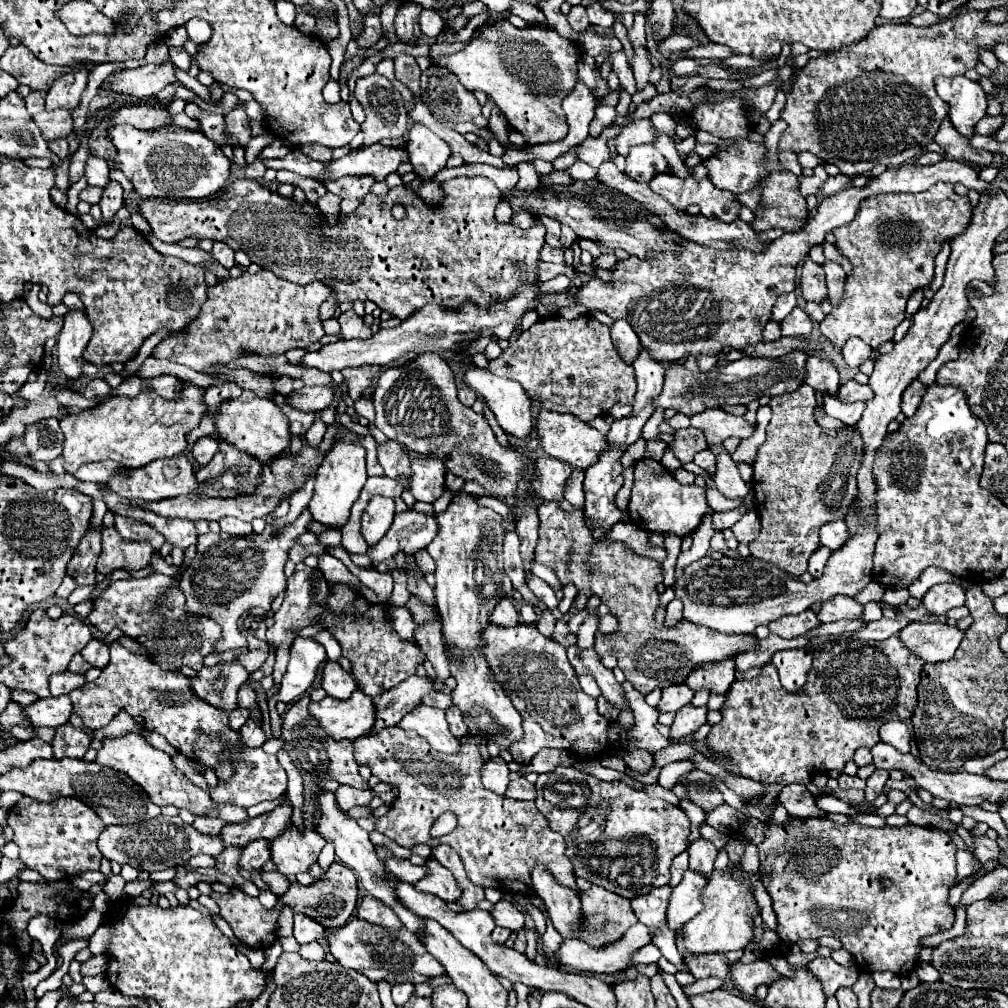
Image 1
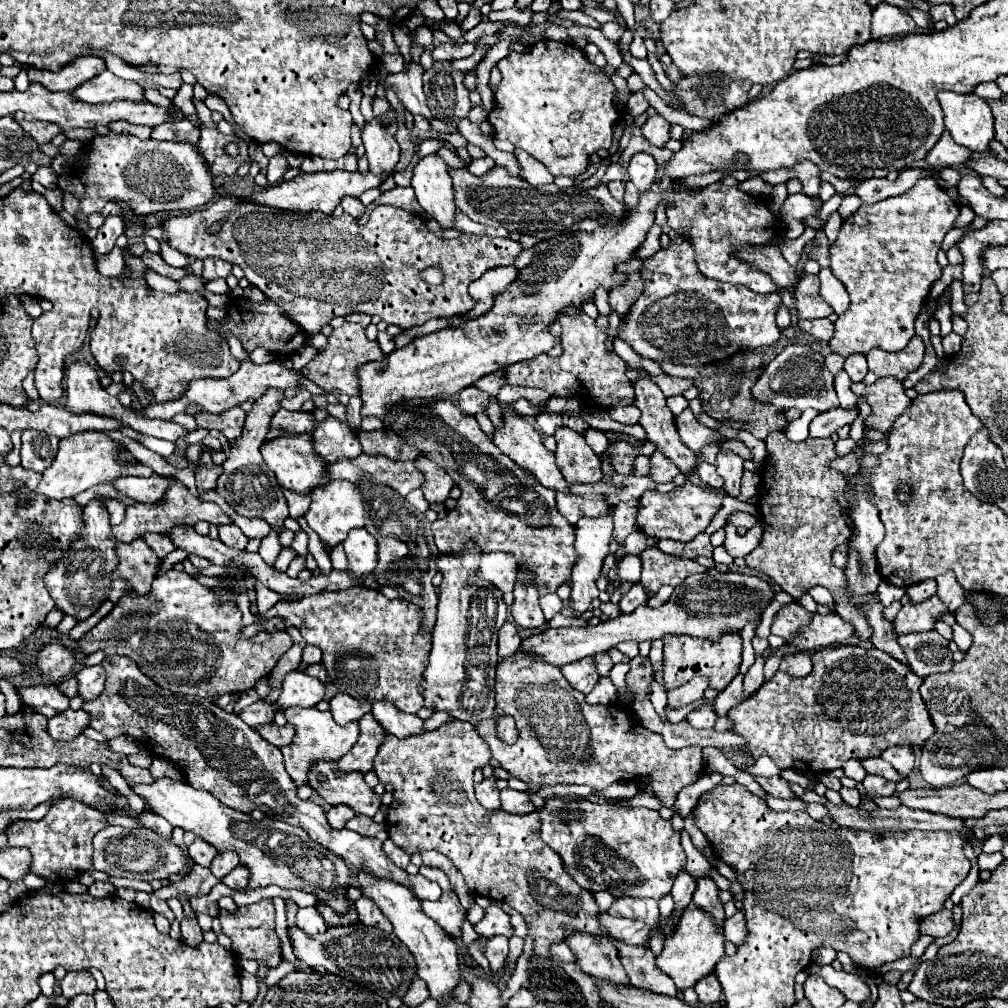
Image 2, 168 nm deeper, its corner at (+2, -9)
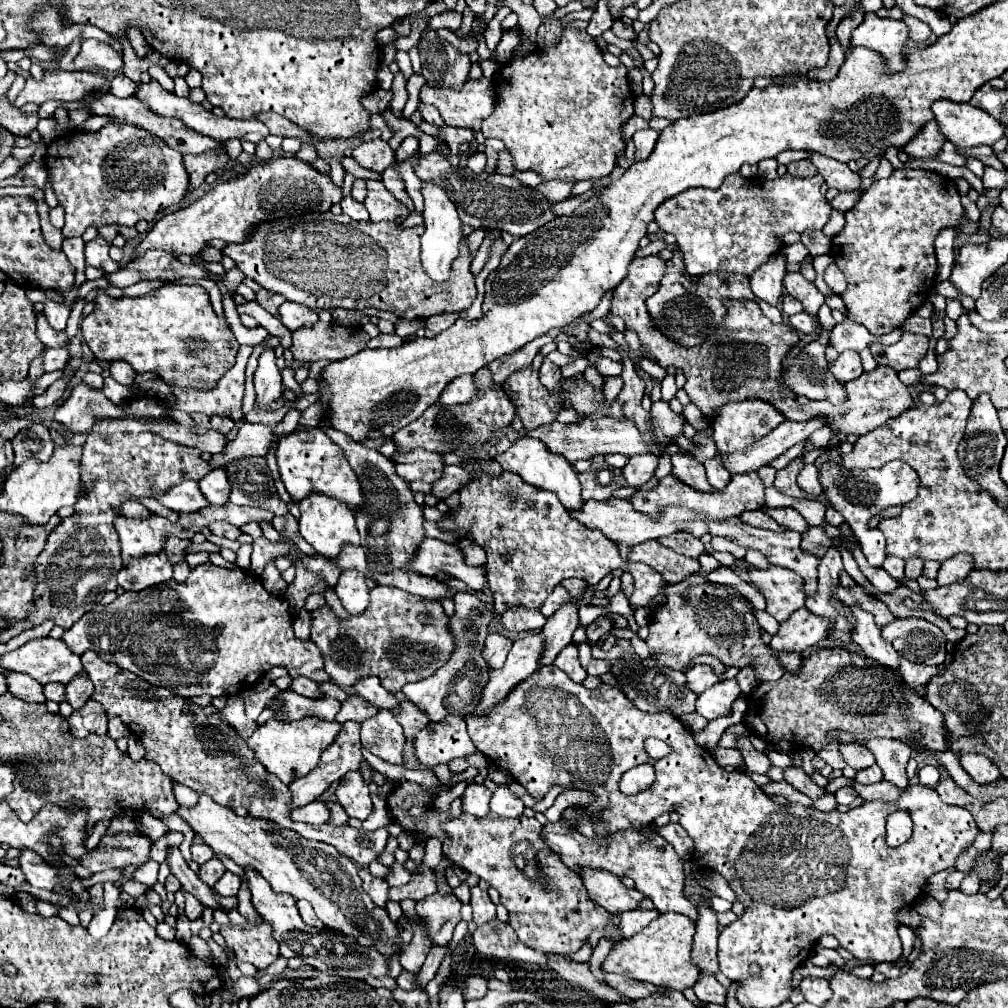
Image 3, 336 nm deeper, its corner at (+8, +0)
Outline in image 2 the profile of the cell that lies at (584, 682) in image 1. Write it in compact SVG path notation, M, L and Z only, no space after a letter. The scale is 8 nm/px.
M600 678L600 684L594 686L594 690L590 694L586 694L586 702L588 704L604 704L604 706L612 706L616 702L616 688L612 684L610 678Z

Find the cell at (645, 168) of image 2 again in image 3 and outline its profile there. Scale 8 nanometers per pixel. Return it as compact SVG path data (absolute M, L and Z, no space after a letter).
M644 129L644 131L638 131L634 135L634 145L636 145L636 161L642 161L642 159L648 159L648 155L652 153L654 145L656 145L656 139L658 139L658 131L656 129Z

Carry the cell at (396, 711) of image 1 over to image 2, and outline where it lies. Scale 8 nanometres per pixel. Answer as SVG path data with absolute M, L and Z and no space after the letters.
M372 712L362 716L360 738L352 746L352 750L338 760L340 770L344 770L344 772L352 772L352 770L370 772L372 770L372 760L378 752L378 746L382 744L384 736L388 734L388 732L382 732L382 728L378 728L378 720L372 720L372 718L374 718Z

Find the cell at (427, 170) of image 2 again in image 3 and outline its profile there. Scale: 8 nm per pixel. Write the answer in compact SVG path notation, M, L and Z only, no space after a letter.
M424 183L422 195L424 195L422 217L424 217L424 227L426 227L426 231L422 235L422 265L434 281L446 281L450 275L450 269L452 269L452 261L458 257L460 243L464 239L462 221L458 217L454 203L448 199L448 195L440 187L436 187L432 183Z

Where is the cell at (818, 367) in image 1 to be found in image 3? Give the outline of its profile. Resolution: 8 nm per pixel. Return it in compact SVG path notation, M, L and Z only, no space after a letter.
M844 319L842 323L836 323L836 327L830 333L830 345L842 353L842 351L856 351L860 353L872 343L880 343L876 335L870 335L866 327L860 327L860 323L854 323L852 319Z

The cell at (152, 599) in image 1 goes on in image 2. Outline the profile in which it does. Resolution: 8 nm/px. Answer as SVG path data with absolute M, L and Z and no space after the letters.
M168 570L154 578L146 596L138 596L136 592L124 594L110 614L88 632L88 640L80 640L78 644L84 654L104 650L108 656L120 654L132 658L162 688L210 698L254 688L256 680L268 676L278 658L292 646L288 632L274 632L272 640L252 644L238 638L242 628L238 606L232 602L220 604L208 586L200 586L186 572Z

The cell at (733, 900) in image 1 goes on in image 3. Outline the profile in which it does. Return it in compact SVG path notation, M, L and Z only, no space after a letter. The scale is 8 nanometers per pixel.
M662 913L640 933L616 943L600 967L608 973L624 973L638 981L648 981L658 987L684 991L688 987L694 987L694 983L700 977L700 969L694 967L690 961L692 937L694 923L686 915Z

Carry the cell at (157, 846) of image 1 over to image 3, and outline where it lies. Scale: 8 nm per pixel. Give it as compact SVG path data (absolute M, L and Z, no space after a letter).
M116 835L104 837L102 843L80 857L80 865L90 873L106 869L122 869L136 863L146 863L152 849L152 839L146 835Z

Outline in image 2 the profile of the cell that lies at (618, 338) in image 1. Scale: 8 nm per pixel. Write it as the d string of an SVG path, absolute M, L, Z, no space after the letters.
M632 368L638 378L632 380L632 386L634 386L634 392L636 392L636 408L642 412L640 416L640 424L642 428L646 430L648 438L670 458L674 460L674 464L682 470L682 474L690 472L694 468L694 452L690 452L690 448L686 448L678 436L678 428L674 424L674 414L670 412L670 408L666 406L666 396L662 394L662 390L656 386L656 382L652 382L650 374L644 370L644 368Z

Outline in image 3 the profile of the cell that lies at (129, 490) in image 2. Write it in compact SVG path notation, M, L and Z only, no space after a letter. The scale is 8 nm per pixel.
M184 481L184 483L172 487L172 491L158 493L156 497L164 507L180 511L180 513L196 513L196 511L200 511L200 509L210 505L204 499L204 495L202 495L202 491L200 491L196 481Z

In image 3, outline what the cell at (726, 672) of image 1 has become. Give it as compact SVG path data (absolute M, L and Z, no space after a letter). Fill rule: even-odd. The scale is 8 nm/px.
M704 583L690 585L686 591L668 595L666 603L650 613L650 637L646 639L650 649L662 649L660 663L666 667L684 671L692 657L710 653L718 657L726 667L754 667L758 681L778 681L784 675L784 667L774 657L774 649L760 639L760 625L754 617L752 603L736 593L726 591L722 585ZM688 599L688 603L684 603ZM728 637L728 639L716 639Z

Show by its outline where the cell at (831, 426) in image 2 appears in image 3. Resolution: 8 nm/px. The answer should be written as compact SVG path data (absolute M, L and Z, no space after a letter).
M810 419L806 423L784 421L780 427L772 429L764 439L752 443L752 447L748 447L748 451L728 455L724 459L724 467L732 475L758 471L760 467L770 465L772 459L780 457L792 445L796 445L800 441L806 441L820 427L824 427L822 419Z

